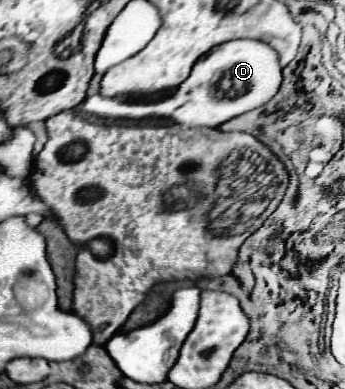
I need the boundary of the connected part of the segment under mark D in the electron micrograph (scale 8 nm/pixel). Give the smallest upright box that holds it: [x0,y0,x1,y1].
[82,39,282,127]

